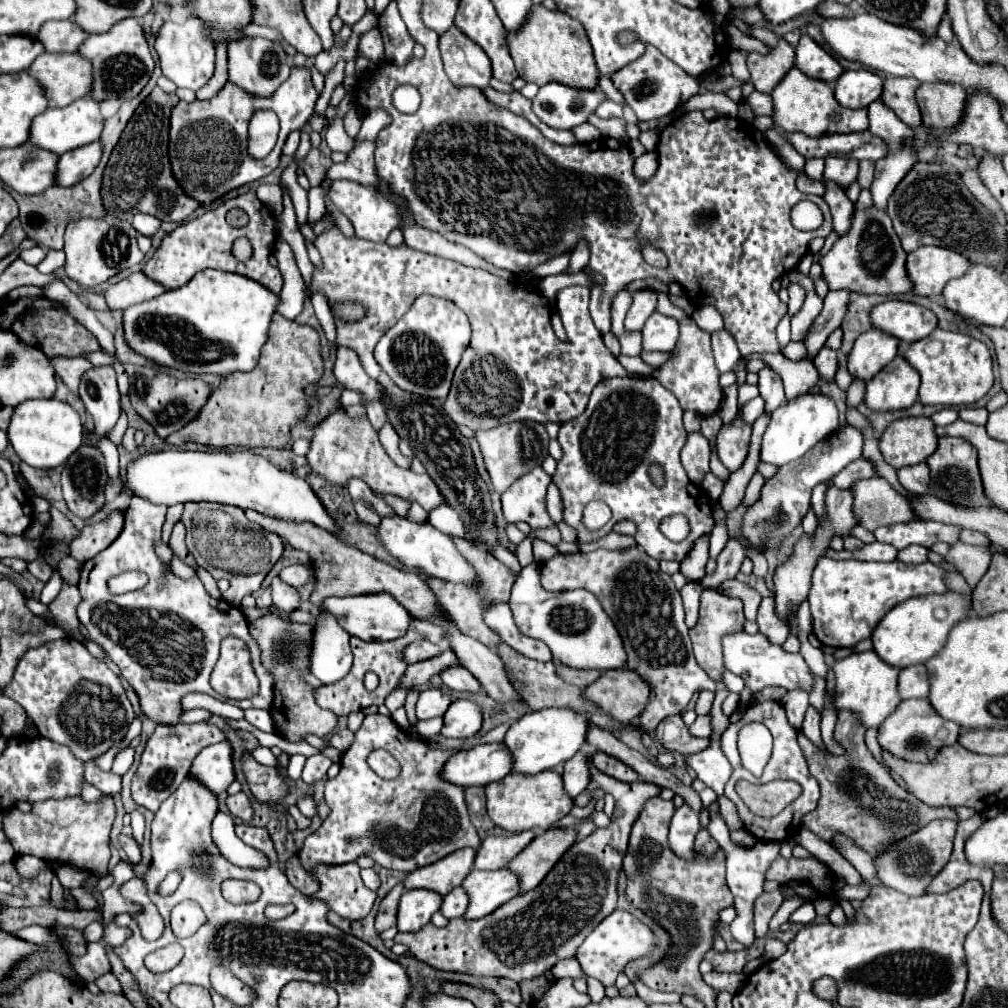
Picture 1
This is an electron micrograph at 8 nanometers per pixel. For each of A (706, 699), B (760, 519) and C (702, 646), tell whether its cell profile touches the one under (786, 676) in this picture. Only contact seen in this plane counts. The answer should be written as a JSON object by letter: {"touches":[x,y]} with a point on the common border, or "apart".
{"A":"apart","B":"apart","C":{"touches":[722,648]}}

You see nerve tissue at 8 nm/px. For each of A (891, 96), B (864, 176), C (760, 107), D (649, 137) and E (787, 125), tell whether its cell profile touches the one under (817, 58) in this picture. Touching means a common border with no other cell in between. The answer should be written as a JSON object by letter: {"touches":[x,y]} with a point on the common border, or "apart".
{"A":"apart","B":"apart","C":"apart","D":"apart","E":{"touches":[811,77]}}

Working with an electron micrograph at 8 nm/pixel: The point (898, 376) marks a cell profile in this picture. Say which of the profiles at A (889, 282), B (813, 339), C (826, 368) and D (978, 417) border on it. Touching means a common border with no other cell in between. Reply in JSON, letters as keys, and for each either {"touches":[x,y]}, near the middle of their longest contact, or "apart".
{"A":"apart","B":"apart","C":"apart","D":"apart"}

